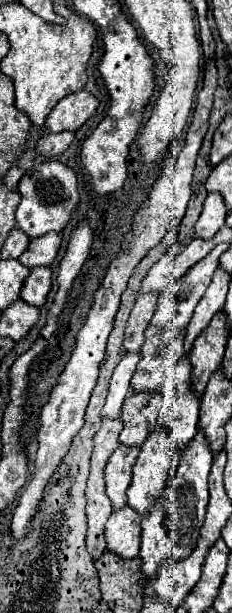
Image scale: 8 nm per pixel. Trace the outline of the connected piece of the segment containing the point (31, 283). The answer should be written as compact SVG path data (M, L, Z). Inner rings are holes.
M33 269L21 289L21 299L27 305L41 307L51 291L51 269Z

